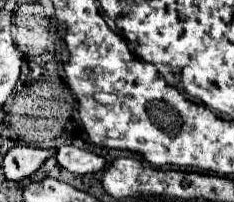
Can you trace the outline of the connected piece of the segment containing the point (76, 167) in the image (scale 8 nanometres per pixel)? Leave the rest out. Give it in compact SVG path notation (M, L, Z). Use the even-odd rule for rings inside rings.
M68 144L58 148L56 158L62 168L66 168L68 172L78 174L78 176L92 174L92 172L98 172L104 168L104 158L100 158L94 152L88 152L88 150L76 148L76 146L68 146Z

